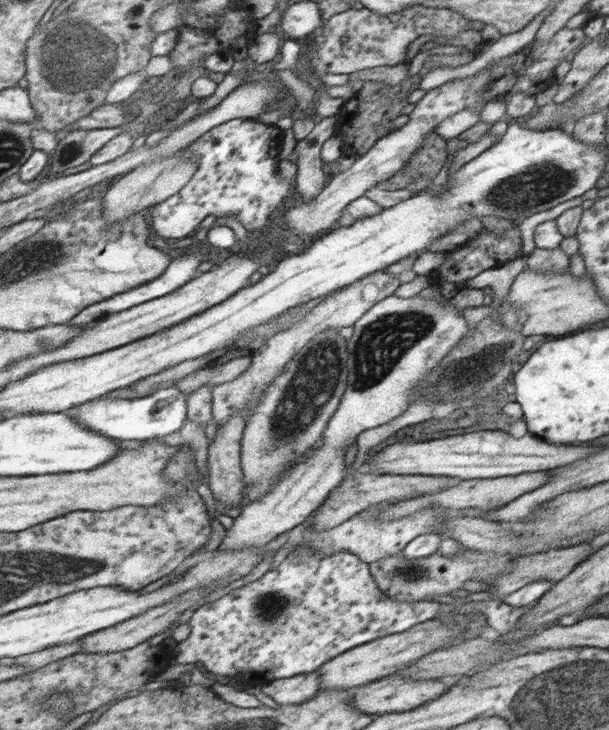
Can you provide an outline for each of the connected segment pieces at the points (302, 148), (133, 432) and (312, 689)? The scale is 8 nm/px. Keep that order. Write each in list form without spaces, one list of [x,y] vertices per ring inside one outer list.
[[[336,115],[323,118],[304,137],[298,138],[294,145],[297,153],[294,188],[302,196],[303,203],[312,201],[325,186],[320,150],[323,142],[336,132],[336,122]]]
[[[173,386],[162,388],[155,394],[143,398],[122,399],[101,396],[70,412],[78,423],[87,425],[103,436],[119,439],[121,442],[147,442],[169,436],[185,426],[185,419],[188,416],[188,399],[185,399],[185,393]]]
[[[311,671],[277,679],[262,687],[261,691],[278,704],[301,704],[312,699],[319,690],[319,676],[320,672]]]

